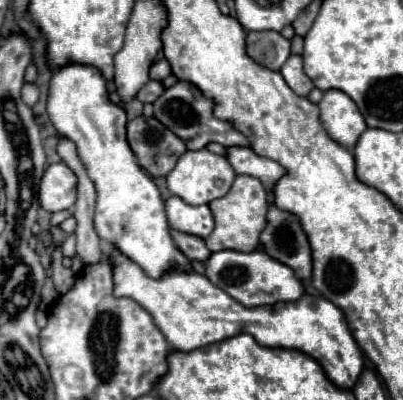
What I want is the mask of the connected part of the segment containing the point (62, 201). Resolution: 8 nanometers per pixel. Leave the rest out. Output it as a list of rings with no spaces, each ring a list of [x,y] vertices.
[[[65,162],[51,164],[39,184],[39,202],[47,212],[59,212],[77,200],[77,176]]]

